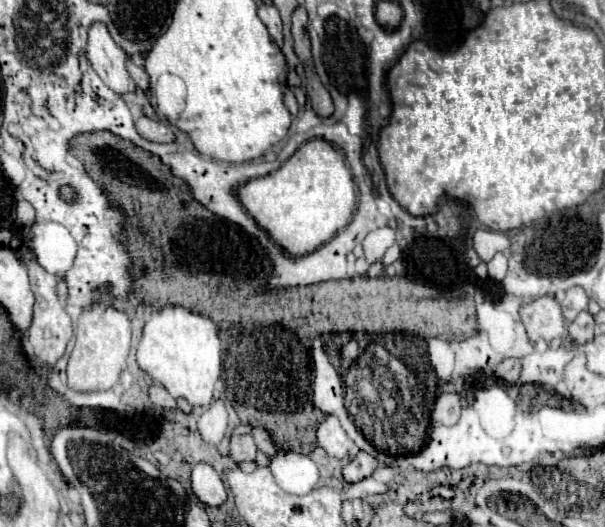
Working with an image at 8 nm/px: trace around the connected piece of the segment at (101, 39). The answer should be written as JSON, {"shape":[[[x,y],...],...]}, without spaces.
{"shape":[[[100,21],[92,23],[88,29],[86,57],[100,79],[116,93],[126,93],[134,89],[134,81],[126,69],[126,53],[114,43],[108,27]]]}

